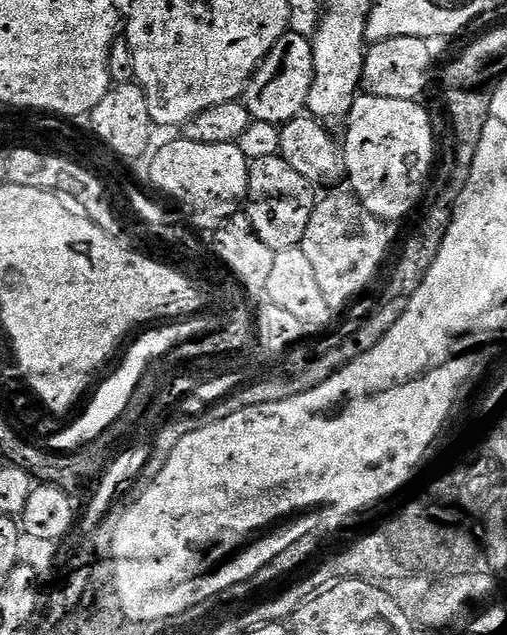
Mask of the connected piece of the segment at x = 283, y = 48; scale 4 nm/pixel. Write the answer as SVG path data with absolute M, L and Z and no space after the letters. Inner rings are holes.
M286 32L267 52L246 86L243 101L249 110L250 119L267 121L280 127L298 117L306 109L315 72L313 43L301 34Z

